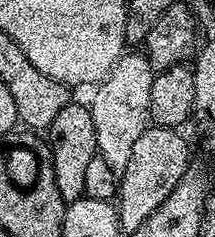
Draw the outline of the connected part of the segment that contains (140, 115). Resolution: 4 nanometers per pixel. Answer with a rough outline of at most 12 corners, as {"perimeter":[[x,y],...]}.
{"perimeter":[[123,53],[89,99],[99,155],[119,176],[151,125],[155,73]]}

